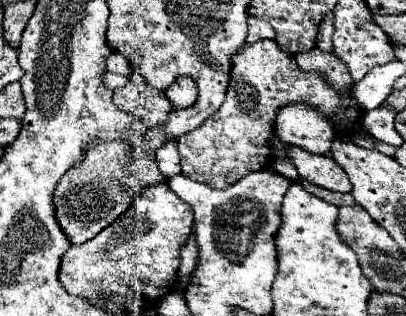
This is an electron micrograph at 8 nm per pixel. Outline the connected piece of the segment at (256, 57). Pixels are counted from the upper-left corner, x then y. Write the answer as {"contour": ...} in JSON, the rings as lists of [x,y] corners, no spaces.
{"contour":[[[258,40],[254,44],[246,42],[230,56],[230,60],[232,70],[224,104],[200,128],[176,140],[182,176],[222,190],[238,182],[248,172],[268,168],[272,164],[272,154],[266,148],[266,140],[274,132],[278,108],[288,102],[314,104],[320,112],[334,114],[330,120],[338,138],[352,138],[360,132],[362,110],[352,102],[352,96],[340,98],[320,74],[300,72],[294,58],[284,54],[274,40]]]}

